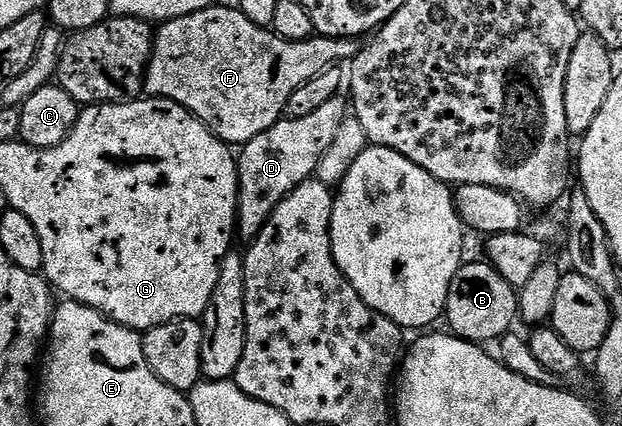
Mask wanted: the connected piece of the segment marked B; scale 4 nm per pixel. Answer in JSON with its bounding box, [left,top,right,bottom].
[444,261,518,344]

